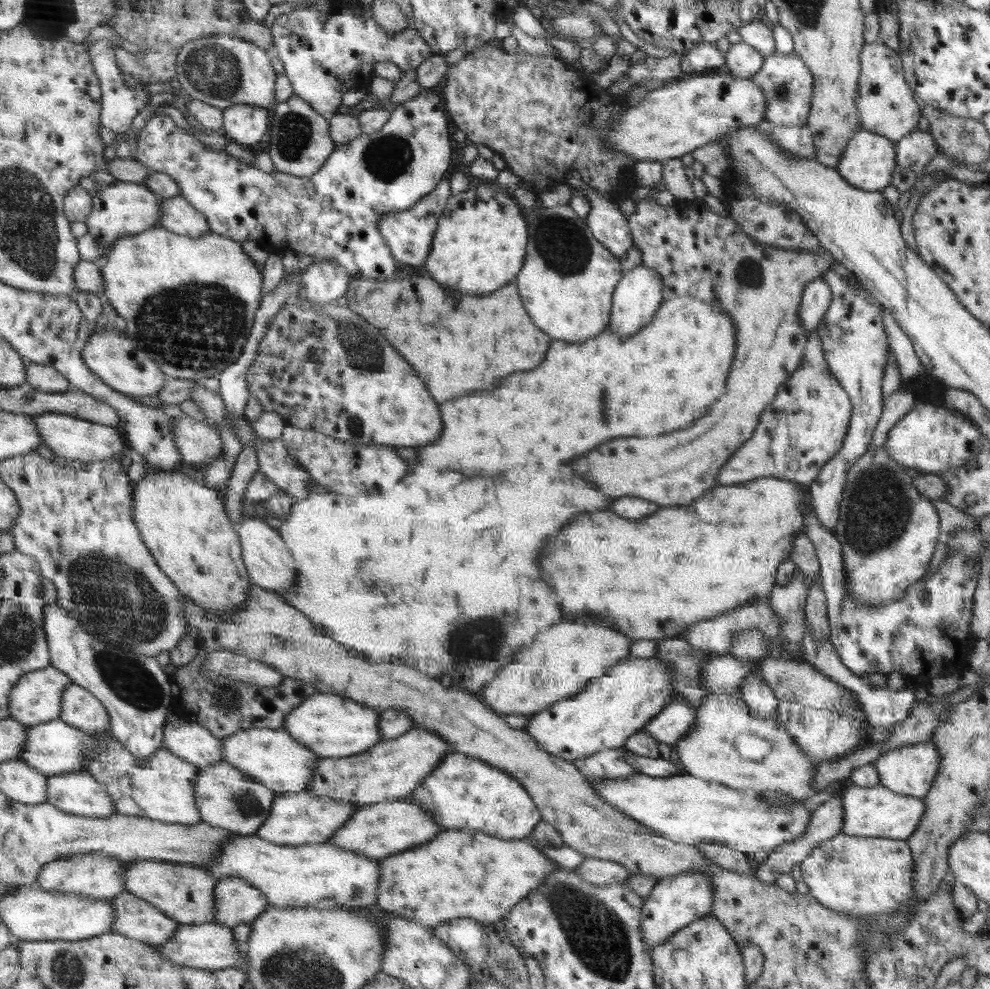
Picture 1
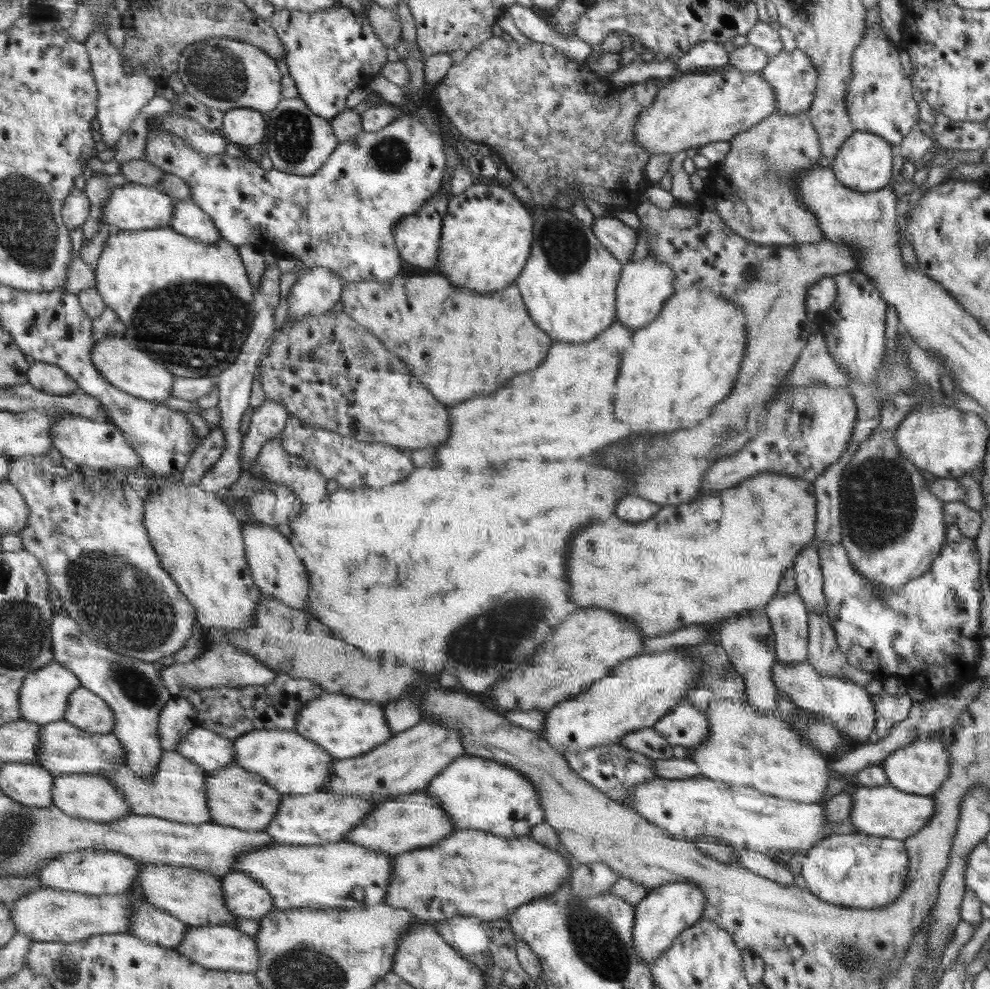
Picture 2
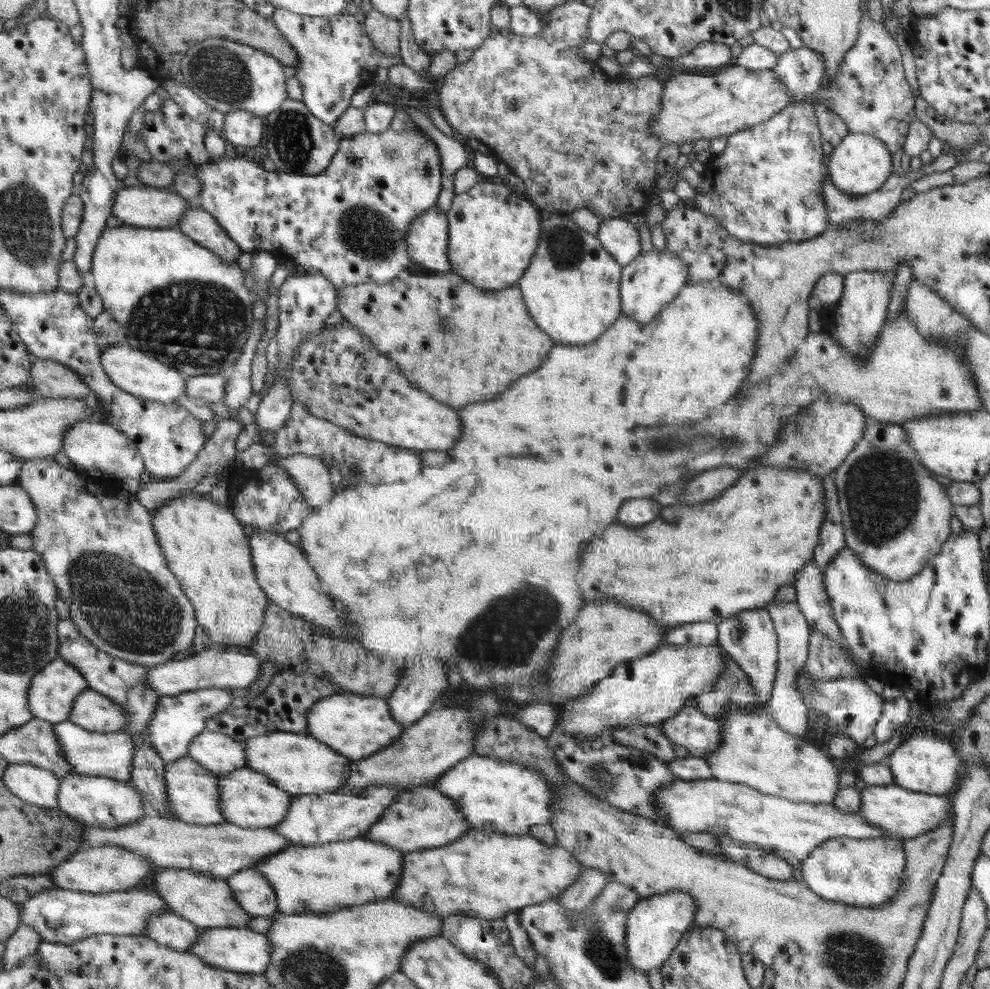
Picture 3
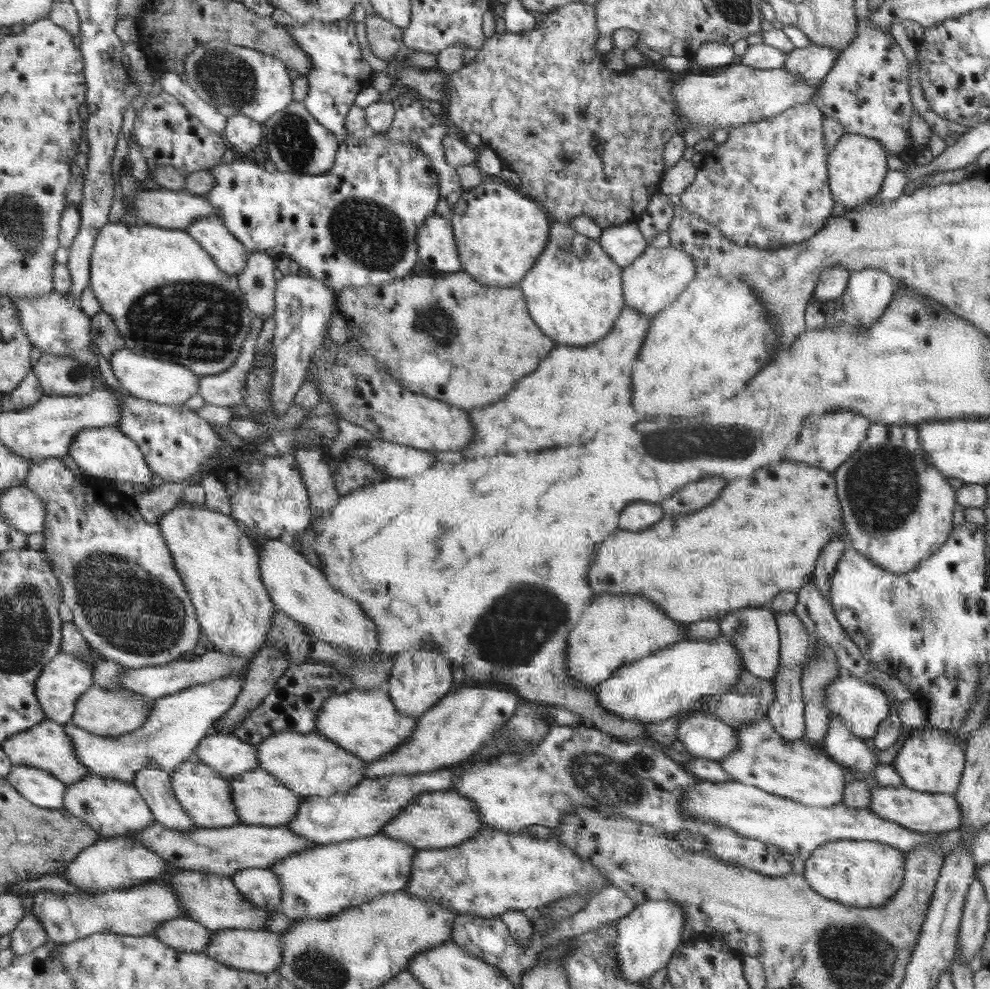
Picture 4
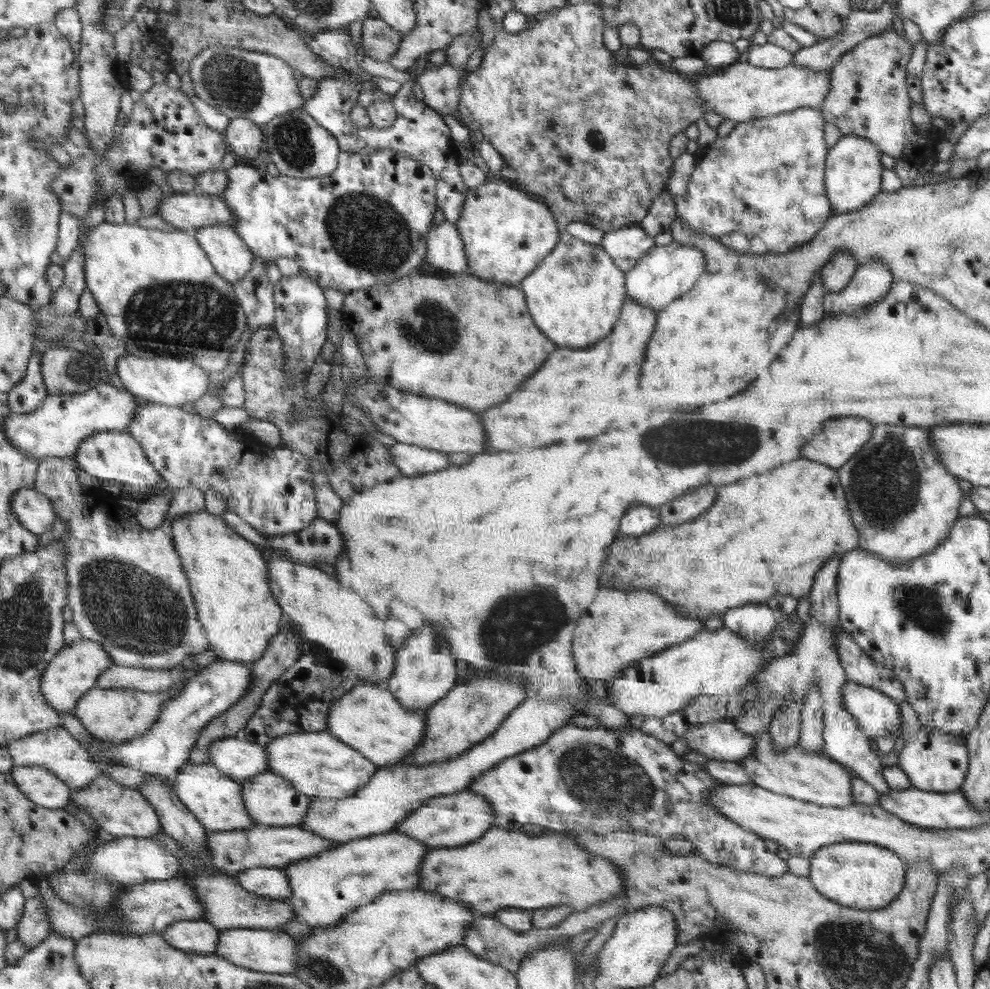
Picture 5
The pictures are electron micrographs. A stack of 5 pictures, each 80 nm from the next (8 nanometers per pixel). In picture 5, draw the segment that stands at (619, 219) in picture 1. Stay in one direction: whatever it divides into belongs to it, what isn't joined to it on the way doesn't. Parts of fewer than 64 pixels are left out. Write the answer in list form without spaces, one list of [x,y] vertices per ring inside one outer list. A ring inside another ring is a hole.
[[[638,224],[605,232],[601,244],[610,258],[626,273],[655,246],[655,238],[646,234]]]

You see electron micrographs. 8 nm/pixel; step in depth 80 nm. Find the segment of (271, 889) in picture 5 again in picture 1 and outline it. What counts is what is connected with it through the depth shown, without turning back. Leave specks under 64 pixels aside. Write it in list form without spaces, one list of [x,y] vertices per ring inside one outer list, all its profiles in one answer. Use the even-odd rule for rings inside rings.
[[[229,876],[216,884],[216,914],[214,923],[233,929],[239,924],[250,924],[269,908],[261,890],[242,877]]]

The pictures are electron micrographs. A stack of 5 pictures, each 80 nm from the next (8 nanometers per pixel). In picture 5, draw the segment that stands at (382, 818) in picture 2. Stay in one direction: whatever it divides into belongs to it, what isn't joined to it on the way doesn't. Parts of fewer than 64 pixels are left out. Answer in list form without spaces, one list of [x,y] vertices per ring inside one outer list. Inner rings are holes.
[[[464,790],[457,793],[438,795],[429,798],[419,809],[413,809],[413,812],[405,818],[396,829],[398,832],[418,839],[424,842],[430,848],[438,849],[439,847],[457,847],[467,845],[477,841],[484,836],[488,830],[494,827],[493,806],[481,795],[470,790]]]

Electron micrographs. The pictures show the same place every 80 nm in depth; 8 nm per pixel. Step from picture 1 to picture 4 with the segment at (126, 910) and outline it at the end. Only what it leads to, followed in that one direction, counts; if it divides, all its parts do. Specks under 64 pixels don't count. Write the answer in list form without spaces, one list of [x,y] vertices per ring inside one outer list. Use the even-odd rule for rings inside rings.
[[[174,918],[163,924],[154,936],[176,951],[202,953],[213,942],[213,932],[204,923],[186,918]]]

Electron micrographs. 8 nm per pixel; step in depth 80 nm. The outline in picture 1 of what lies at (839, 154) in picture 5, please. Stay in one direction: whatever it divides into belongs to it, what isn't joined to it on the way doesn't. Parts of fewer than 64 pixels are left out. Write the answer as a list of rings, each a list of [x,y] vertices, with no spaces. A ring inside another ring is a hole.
[[[862,128],[851,140],[836,170],[850,184],[865,191],[882,191],[890,186],[895,167],[895,142],[881,134]]]

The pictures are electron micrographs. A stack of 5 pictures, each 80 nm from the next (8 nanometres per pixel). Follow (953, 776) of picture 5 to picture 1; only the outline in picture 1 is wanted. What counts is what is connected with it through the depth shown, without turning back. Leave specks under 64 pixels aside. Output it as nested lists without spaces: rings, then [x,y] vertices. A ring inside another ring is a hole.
[[[931,742],[891,748],[883,752],[874,762],[879,784],[892,792],[923,798],[930,790],[939,771],[939,754]]]

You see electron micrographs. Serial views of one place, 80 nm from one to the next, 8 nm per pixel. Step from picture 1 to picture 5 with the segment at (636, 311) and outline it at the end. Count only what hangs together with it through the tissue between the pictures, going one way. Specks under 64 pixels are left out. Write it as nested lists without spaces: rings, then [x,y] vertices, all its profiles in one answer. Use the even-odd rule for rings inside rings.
[[[672,242],[668,246],[655,246],[646,252],[631,271],[625,273],[625,290],[628,297],[642,306],[657,312],[664,310],[672,301],[688,293],[705,273],[705,255],[697,246],[684,246]]]

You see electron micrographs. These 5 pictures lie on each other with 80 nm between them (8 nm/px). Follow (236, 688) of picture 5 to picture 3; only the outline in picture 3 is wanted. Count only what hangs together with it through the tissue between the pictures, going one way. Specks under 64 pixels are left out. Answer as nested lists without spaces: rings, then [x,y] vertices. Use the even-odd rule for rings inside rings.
[[[232,688],[196,689],[176,696],[162,696],[158,709],[154,710],[151,722],[147,726],[151,745],[159,752],[165,764],[186,757],[191,742],[205,730],[206,720],[212,720],[214,716],[226,712],[232,701]],[[69,721],[58,723],[55,734],[59,746],[61,746],[62,756],[66,762],[69,762],[74,773],[130,782],[133,772],[133,760],[136,758],[137,752],[133,736],[121,730],[113,733],[89,731],[85,727]]]

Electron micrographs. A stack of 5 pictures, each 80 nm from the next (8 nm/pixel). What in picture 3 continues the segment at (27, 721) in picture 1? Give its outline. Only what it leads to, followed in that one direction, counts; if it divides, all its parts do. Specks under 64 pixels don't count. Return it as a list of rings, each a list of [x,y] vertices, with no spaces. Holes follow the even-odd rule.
[[[60,656],[45,667],[46,670],[34,678],[34,686],[29,686],[29,709],[34,710],[34,719],[56,726],[68,721],[74,701],[89,687],[82,673]]]

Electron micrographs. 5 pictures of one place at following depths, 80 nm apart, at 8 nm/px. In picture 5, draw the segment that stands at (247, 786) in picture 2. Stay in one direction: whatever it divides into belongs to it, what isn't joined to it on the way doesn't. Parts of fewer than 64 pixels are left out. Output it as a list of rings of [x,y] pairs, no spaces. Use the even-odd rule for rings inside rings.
[[[270,770],[241,782],[241,785],[244,787],[242,794],[244,794],[245,809],[256,825],[275,827],[299,825],[304,822],[314,799],[308,794],[302,794],[302,791],[298,791],[291,782],[282,778],[282,775]]]

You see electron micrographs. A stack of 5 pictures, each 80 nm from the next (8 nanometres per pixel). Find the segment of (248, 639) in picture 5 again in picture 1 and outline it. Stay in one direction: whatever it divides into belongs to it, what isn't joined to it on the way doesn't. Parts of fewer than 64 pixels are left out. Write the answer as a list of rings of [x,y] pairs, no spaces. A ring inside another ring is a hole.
[[[187,470],[174,471],[174,472],[148,472],[140,482],[134,483],[134,524],[138,527],[138,532],[140,533],[142,542],[146,545],[146,548],[150,551],[150,554],[153,555],[158,568],[164,572],[170,581],[176,588],[181,592],[182,595],[189,596],[198,606],[201,606],[203,609],[206,609],[209,614],[209,617],[213,619],[225,619],[228,615],[231,615],[234,611],[240,610],[241,606],[245,605],[245,598],[247,597],[247,592],[249,591],[250,580],[248,580],[248,574],[242,564],[242,559],[240,558],[240,545],[241,542],[238,542],[238,535],[236,530],[232,528],[232,522],[229,519],[229,512],[224,512],[224,504],[218,496],[216,489],[212,487],[202,486],[200,484],[200,476],[193,476]]]

